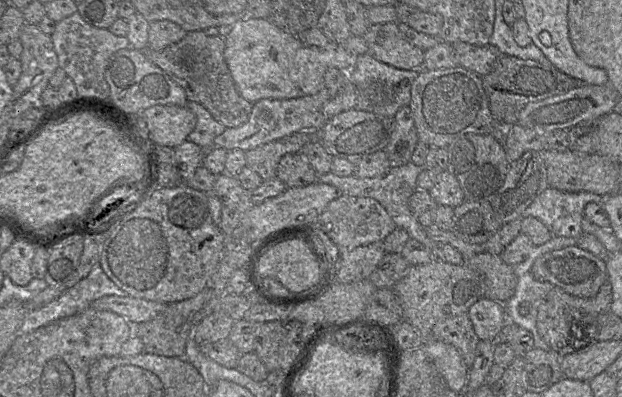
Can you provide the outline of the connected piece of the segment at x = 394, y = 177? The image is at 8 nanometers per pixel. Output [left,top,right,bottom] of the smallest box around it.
[317,161,434,252]

